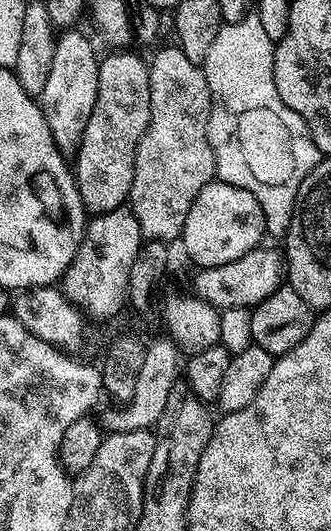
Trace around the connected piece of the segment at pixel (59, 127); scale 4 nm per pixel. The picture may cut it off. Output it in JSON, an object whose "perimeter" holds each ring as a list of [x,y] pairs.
{"perimeter":[[[81,30],[64,31],[54,46],[51,74],[43,87],[39,103],[47,118],[54,146],[69,154],[81,145],[83,130],[87,130],[87,118],[95,110],[95,98],[99,90],[99,56],[93,53],[93,44]]]}

